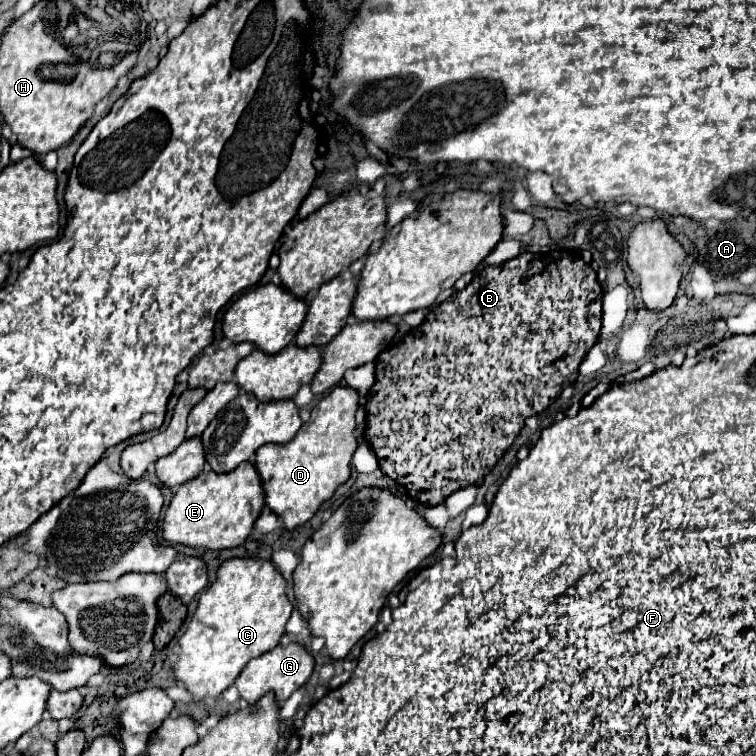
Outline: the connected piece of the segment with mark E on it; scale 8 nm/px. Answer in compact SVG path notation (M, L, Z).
M244 462L232 472L202 472L194 480L184 482L174 494L164 516L162 534L168 542L186 544L192 548L234 548L248 538L262 508L264 490L260 488L260 474L252 462Z

